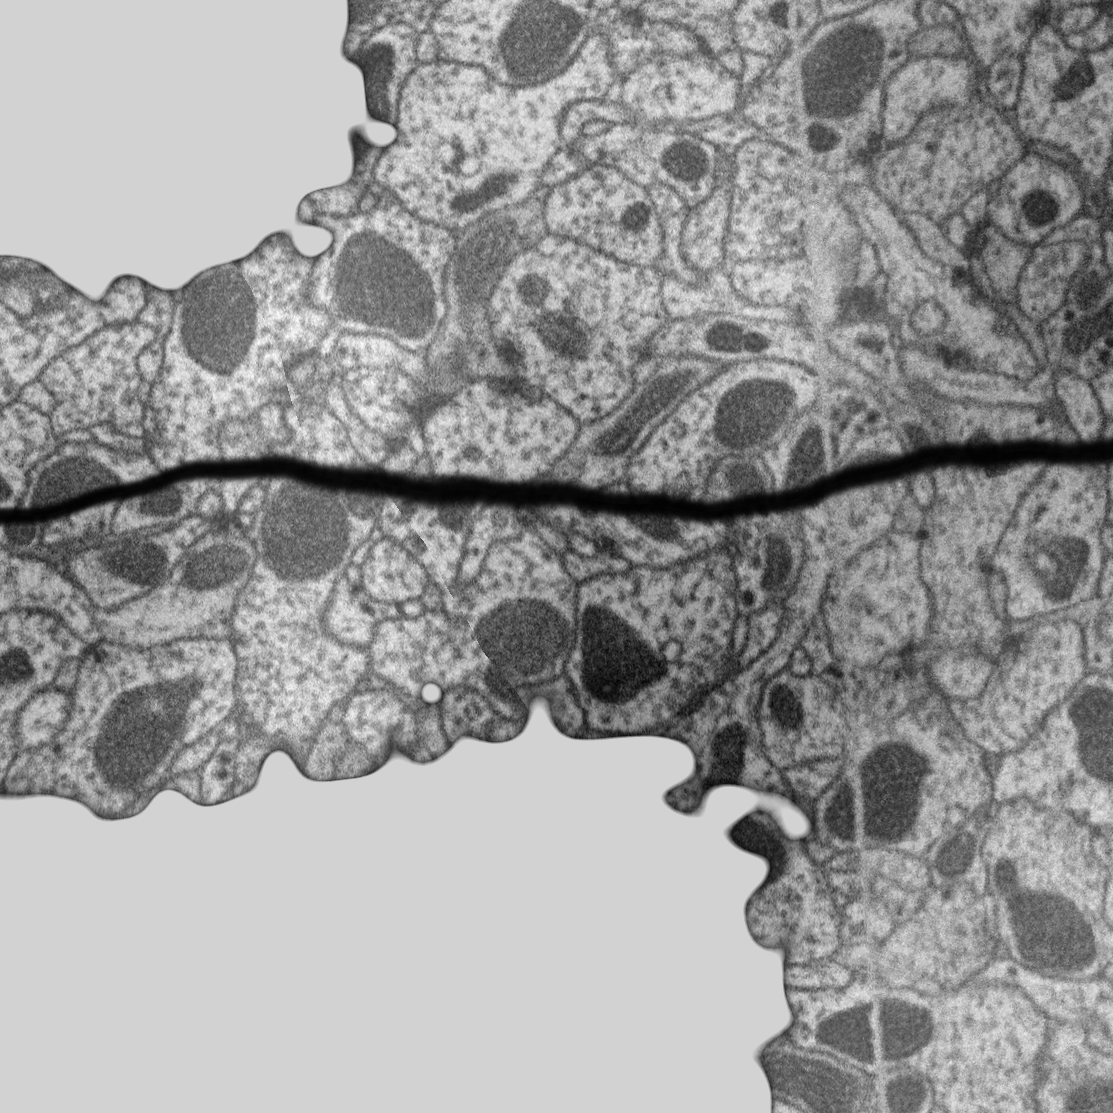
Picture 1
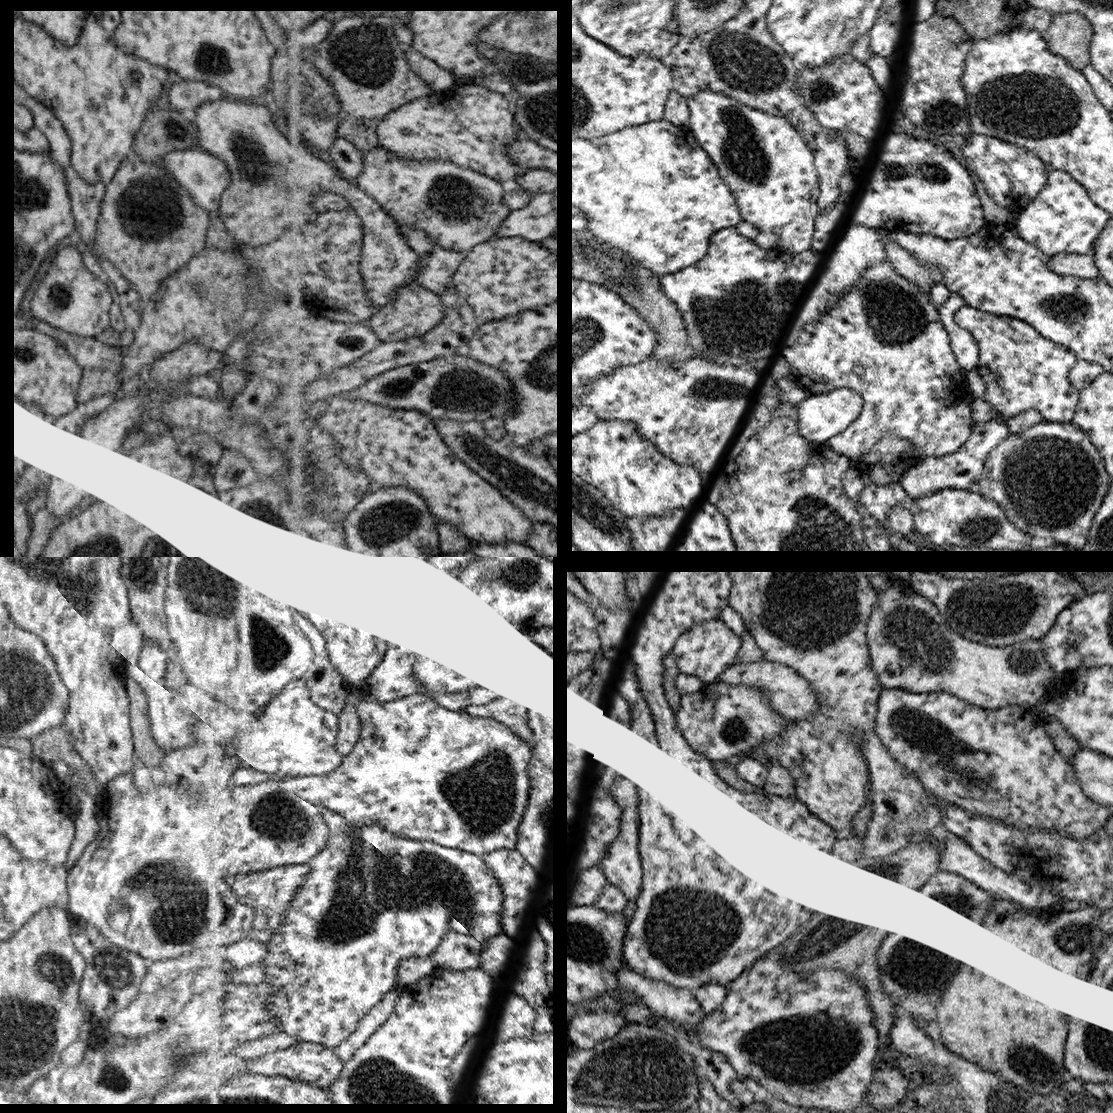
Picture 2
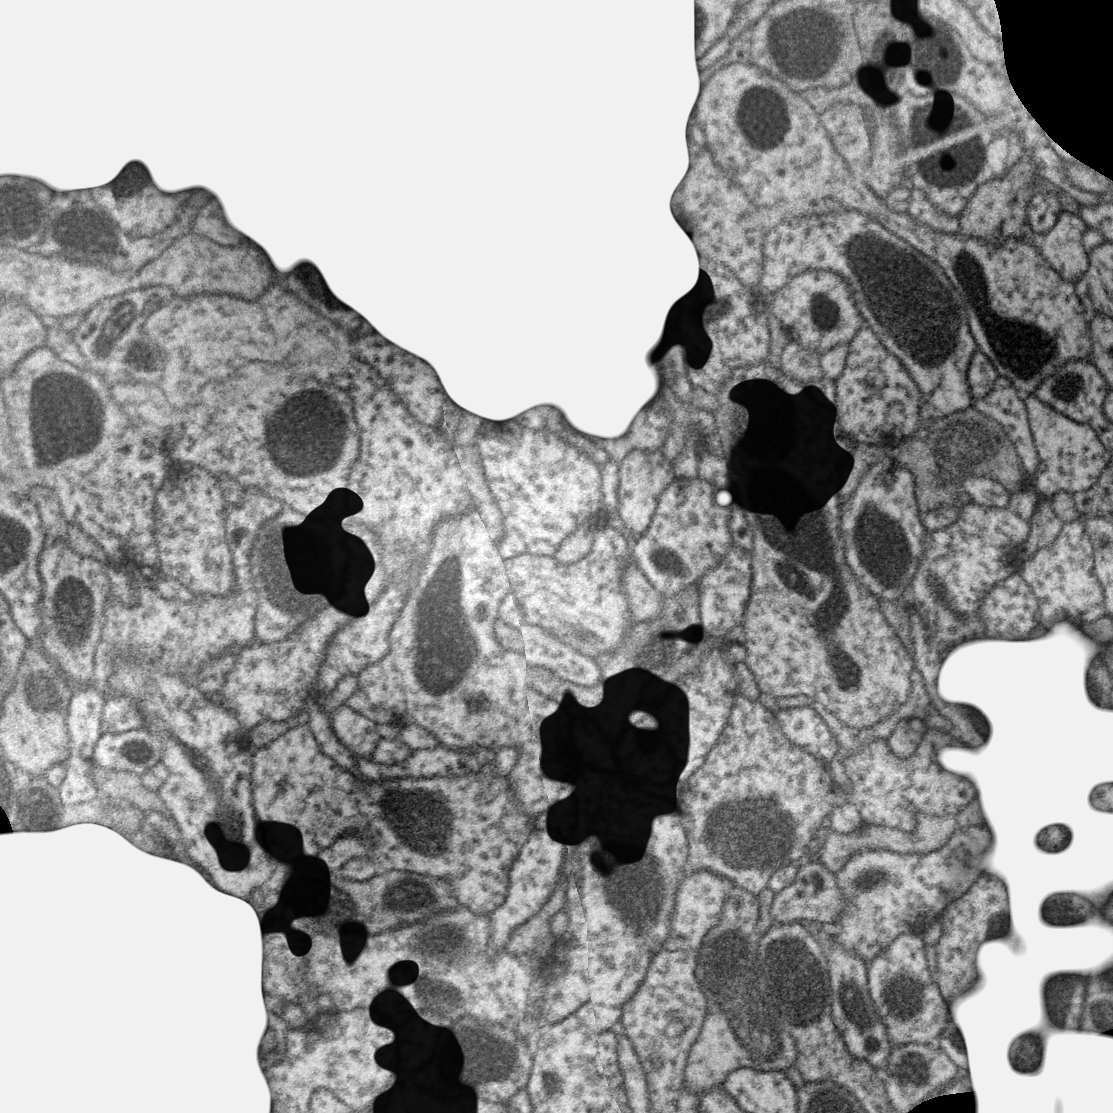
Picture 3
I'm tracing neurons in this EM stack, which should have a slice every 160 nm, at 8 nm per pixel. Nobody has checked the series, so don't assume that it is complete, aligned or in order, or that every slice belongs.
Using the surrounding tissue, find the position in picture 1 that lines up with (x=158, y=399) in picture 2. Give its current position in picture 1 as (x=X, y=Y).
(x=948, y=320)

